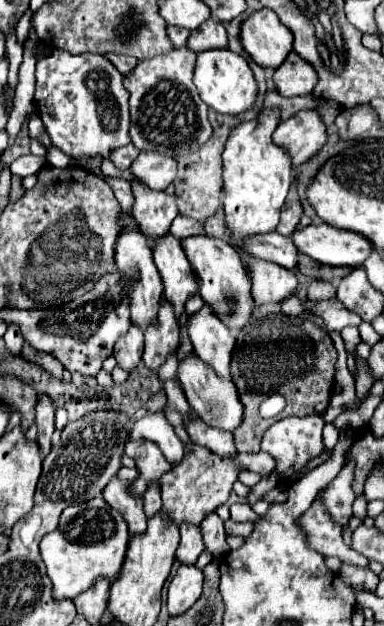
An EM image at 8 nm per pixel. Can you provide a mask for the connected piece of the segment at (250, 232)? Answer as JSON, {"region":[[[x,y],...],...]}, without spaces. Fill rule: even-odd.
{"region":[[[262,110],[258,120],[236,126],[226,142],[224,150],[224,222],[228,230],[228,242],[242,252],[244,268],[250,268],[252,256],[246,252],[246,240],[256,234],[274,232],[280,222],[280,212],[292,184],[288,154],[272,144],[272,132],[278,126],[276,110]]]}

